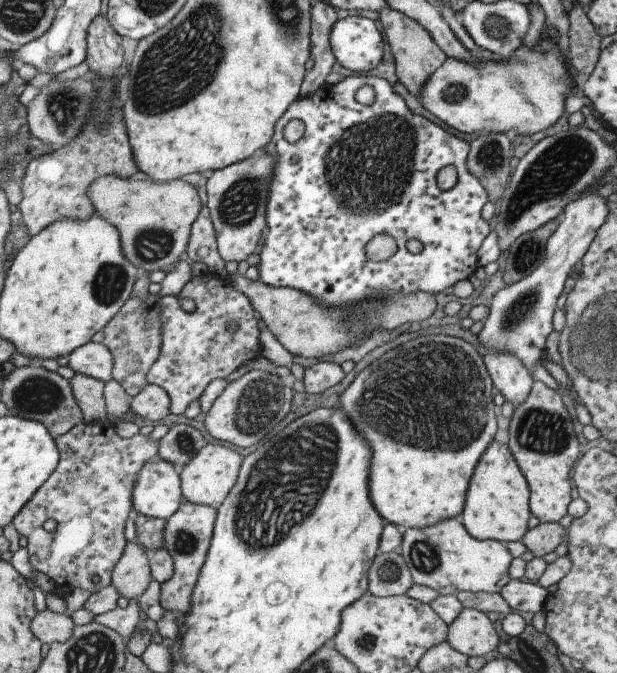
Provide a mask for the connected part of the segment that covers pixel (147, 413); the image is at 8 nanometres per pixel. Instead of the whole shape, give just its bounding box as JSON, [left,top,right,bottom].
[129,385,170,421]

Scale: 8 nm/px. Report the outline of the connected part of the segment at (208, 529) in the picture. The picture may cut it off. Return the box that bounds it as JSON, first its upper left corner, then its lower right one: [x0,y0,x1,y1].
[158,500,215,614]

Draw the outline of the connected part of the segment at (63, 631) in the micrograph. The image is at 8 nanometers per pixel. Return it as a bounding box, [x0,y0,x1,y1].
[29,609,73,643]

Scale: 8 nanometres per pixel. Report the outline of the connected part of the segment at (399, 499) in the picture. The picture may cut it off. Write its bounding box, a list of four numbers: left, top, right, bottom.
[338,335,497,529]

